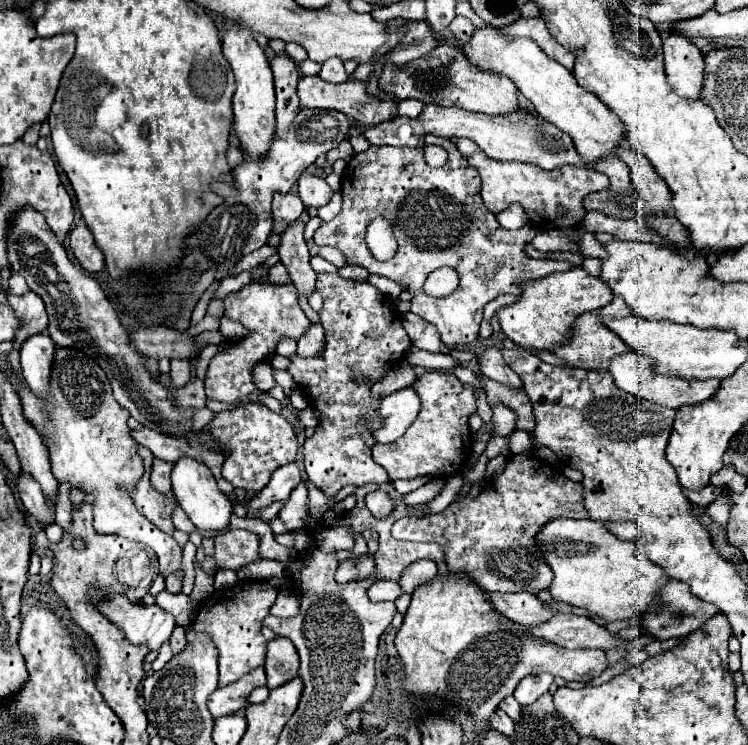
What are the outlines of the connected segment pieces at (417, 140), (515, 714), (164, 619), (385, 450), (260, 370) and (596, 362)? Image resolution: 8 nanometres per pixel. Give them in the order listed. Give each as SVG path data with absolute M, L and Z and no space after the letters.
M425 105L421 115L417 119L409 117L395 117L391 121L373 125L365 129L365 137L369 139L371 145L407 145L407 147L425 147L423 137L431 133L437 137L467 137L475 141L491 159L497 161L521 161L521 163L531 163L541 169L555 169L565 163L583 163L571 137L557 129L553 123L547 119L533 115L519 107L513 113L505 115L483 115L483 113L469 113L459 107L441 107L441 105Z
M507 697L507 699L503 699L501 703L499 703L499 707L517 723L519 721L519 717L521 717L521 705L517 703L517 699L515 697Z
M123 595L101 599L97 609L121 627L131 643L147 643L151 651L159 649L173 633L175 619L159 605L133 605Z
M425 371L413 387L421 397L421 411L415 423L395 443L375 443L373 461L387 471L391 481L415 479L419 475L447 479L459 473L471 455L471 431L467 421L469 415L477 411L475 389L445 371Z
M257 363L253 367L253 383L259 391L269 391L273 385L275 385L275 379L273 379L273 369L269 363Z
M613 297L613 301L603 307L603 309L597 309L597 311L589 311L589 313L583 313L581 317L577 317L575 325L573 325L573 333L569 337L569 343L567 345L561 345L557 347L553 353L557 357L561 357L563 361L567 361L571 367L583 367L583 369L607 369L609 363L611 363L611 357L617 357L625 351L629 351L627 345L623 345L621 337L615 337L615 333L611 329L607 329L601 321L603 315L611 315L611 317L629 317L631 311L627 309L625 301L621 297Z

